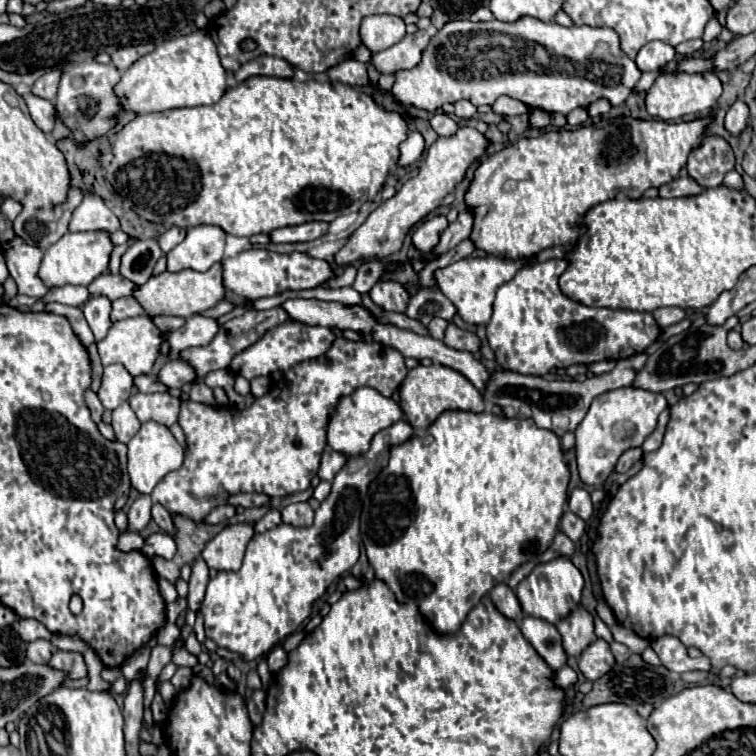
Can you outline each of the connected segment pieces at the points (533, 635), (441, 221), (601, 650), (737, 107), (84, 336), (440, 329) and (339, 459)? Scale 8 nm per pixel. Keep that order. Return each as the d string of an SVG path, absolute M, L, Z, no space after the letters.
M525 616L521 622L521 632L553 670L559 670L567 664L567 656L561 644L561 634L557 632L555 624Z
M433 216L417 226L413 232L413 244L419 252L431 252L433 246L439 242L441 232L447 228L447 218L445 216Z
M597 640L591 646L587 646L583 650L583 654L579 656L579 668L585 674L587 680L597 680L603 674L607 674L611 670L611 666L615 664L615 658L611 654L611 648L605 640Z
M735 100L731 104L731 108L727 110L727 116L725 116L725 128L731 132L731 134L739 134L745 130L747 126L747 120L749 120L749 108L743 100Z
M51 302L51 304L45 304L45 312L52 312L53 314L59 314L59 316L65 316L75 332L75 336L81 340L83 346L89 346L95 342L93 338L93 332L81 312L81 308L73 308L73 306L65 306L65 304L57 304L57 302Z
M433 318L431 322L429 322L429 326L427 326L427 330L429 330L429 336L431 338L435 338L435 340L443 340L443 334L445 334L445 328L447 328L447 320L443 320L443 318Z
M325 448L325 452L321 454L321 466L319 466L317 476L321 480L331 482L335 478L335 474L345 466L345 460L347 458L341 452L333 452L333 448Z

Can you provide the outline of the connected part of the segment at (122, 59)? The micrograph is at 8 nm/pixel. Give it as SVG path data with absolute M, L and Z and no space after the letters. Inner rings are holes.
M147 42L147 44L139 44L135 46L129 46L129 48L119 48L111 54L111 64L119 70L119 72L125 72L137 58L141 58L143 54L151 52L155 49L153 42Z

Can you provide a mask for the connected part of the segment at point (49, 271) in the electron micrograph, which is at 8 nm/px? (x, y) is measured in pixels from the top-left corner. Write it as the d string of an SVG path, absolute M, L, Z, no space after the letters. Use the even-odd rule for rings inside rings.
M67 232L59 242L55 242L51 248L45 250L37 276L49 288L65 284L89 286L99 274L107 270L111 250L113 244L107 232Z

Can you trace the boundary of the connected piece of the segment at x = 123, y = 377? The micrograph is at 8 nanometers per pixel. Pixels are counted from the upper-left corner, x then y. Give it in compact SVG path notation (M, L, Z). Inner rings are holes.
M111 364L103 370L97 396L107 410L115 410L119 404L129 400L131 390L133 390L133 376L121 364Z

